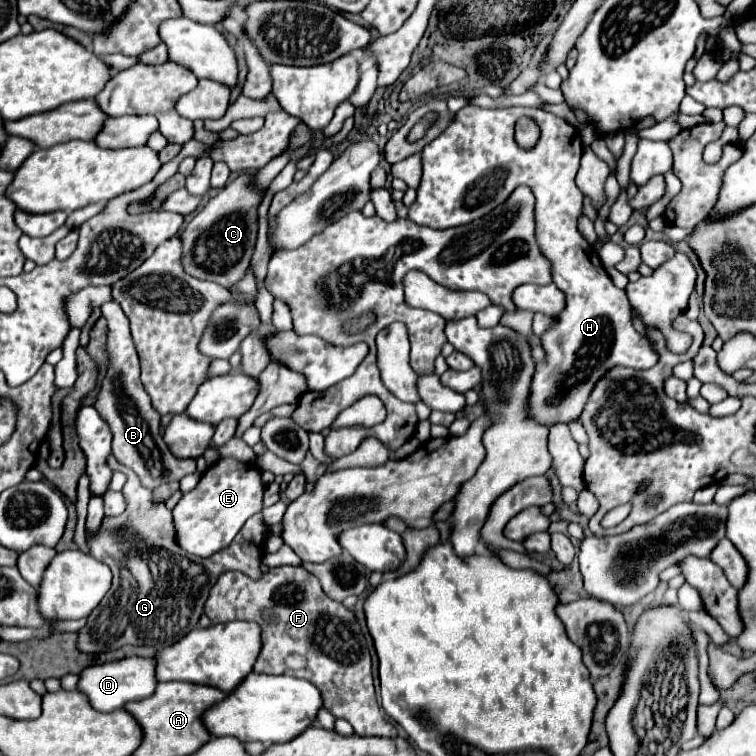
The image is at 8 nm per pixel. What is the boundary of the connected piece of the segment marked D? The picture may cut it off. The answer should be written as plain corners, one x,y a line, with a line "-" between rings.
126,657
120,661
110,661
110,663
94,663
78,675
78,691
84,693
90,701
90,705
96,711
114,711
122,709
124,703
128,701
140,701
150,697
154,693
156,677
154,677
154,659
142,659
142,657

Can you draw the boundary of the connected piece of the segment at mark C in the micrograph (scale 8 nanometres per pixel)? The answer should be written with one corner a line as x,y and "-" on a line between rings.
252,173
238,175
222,191
218,191
216,197
210,199
182,231
180,235
182,267
188,275
230,287
246,271
254,253
256,231
258,231
256,207
264,195
264,193
254,193
250,181
252,181

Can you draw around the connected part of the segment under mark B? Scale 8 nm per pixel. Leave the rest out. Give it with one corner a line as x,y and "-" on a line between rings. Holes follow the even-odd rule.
116,301
102,305
102,315
108,319
108,351
110,351
110,369
102,381
100,395
94,403
100,417
110,425
112,431
112,455
118,463
130,467
138,477
142,487
156,489
162,483
180,481
184,475
196,473
196,459
176,459
166,449
160,435
160,413
152,409
152,399
140,383
140,363
132,343
130,323
122,307
-
116,383
120,393
116,392

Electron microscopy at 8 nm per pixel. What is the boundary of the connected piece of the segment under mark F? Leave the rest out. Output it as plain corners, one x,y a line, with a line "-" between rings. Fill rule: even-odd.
272,567
258,581
252,581
238,571
228,571
210,589
204,613
212,623
238,619
260,625
262,651
254,665
256,673
292,675
312,681
322,693
324,707
334,717
346,719
354,727
356,735
396,737
396,727
384,719
376,703
374,679
370,671
372,657
356,615
342,603
326,597
318,579
304,567
-
264,607
278,615
274,625
268,625
262,619
260,611
-
298,657
302,657
304,663
298,661

